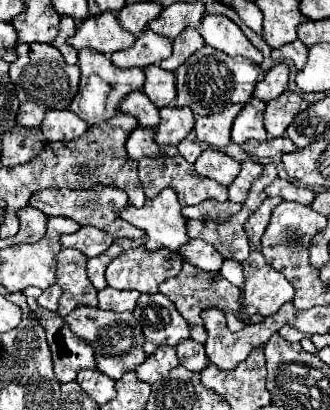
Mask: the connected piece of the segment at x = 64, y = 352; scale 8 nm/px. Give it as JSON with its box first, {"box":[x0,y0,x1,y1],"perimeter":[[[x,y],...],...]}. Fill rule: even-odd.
{"box":[28,298,96,382],"perimeter":[[[28,298],[28,306],[36,314],[40,326],[46,330],[46,338],[52,350],[52,360],[56,366],[54,374],[60,382],[72,382],[76,380],[76,374],[80,370],[96,368],[92,348],[88,348],[84,340],[72,334],[70,326],[62,320],[62,316],[40,308],[36,298]]]}

